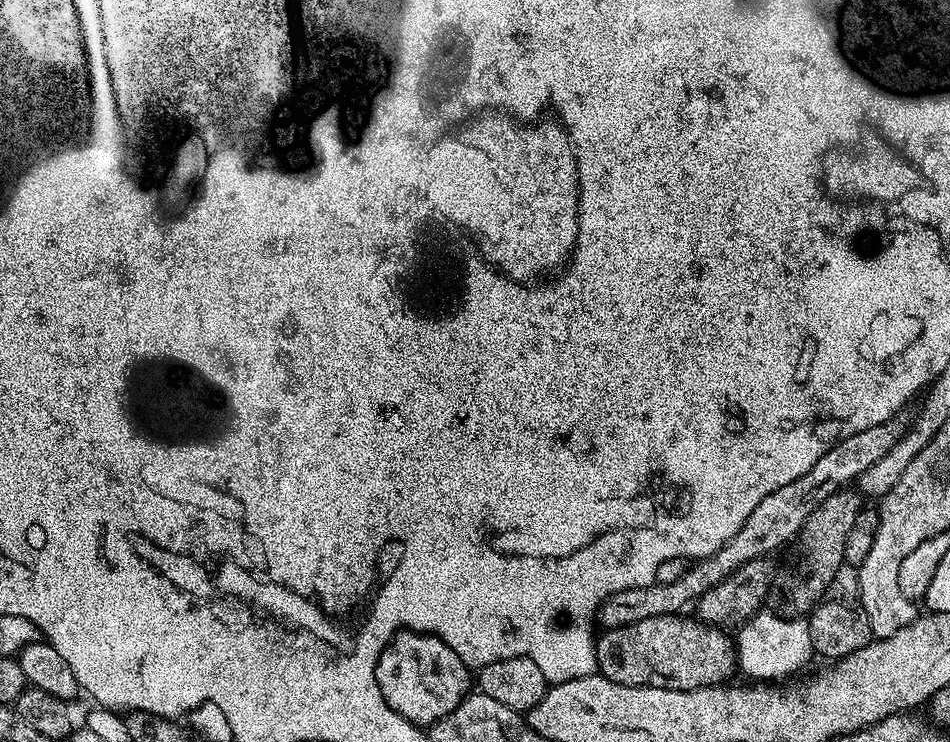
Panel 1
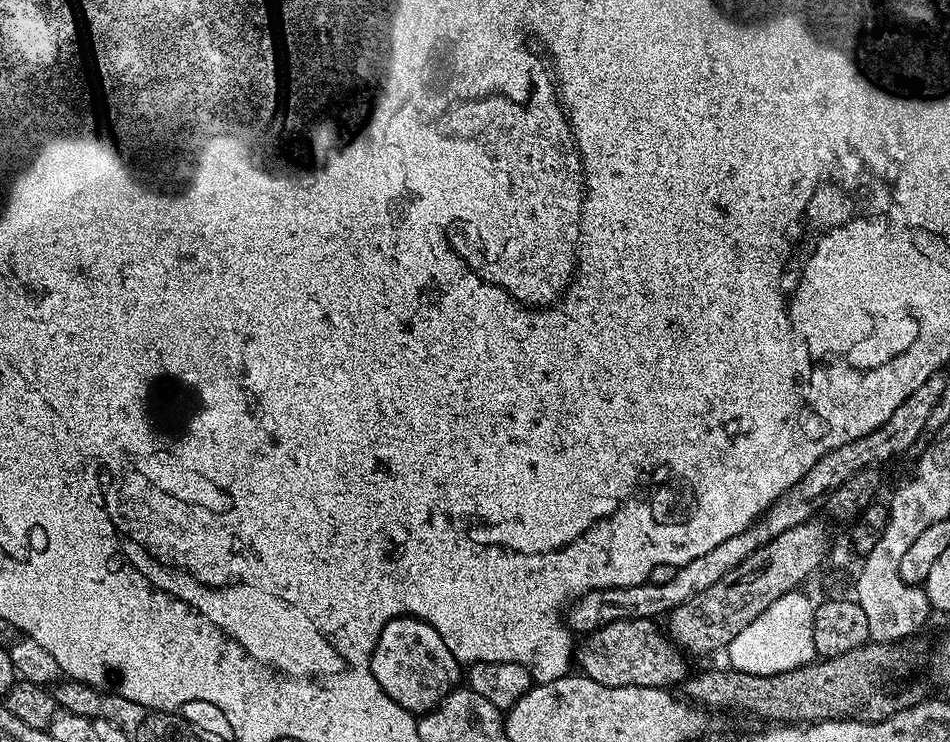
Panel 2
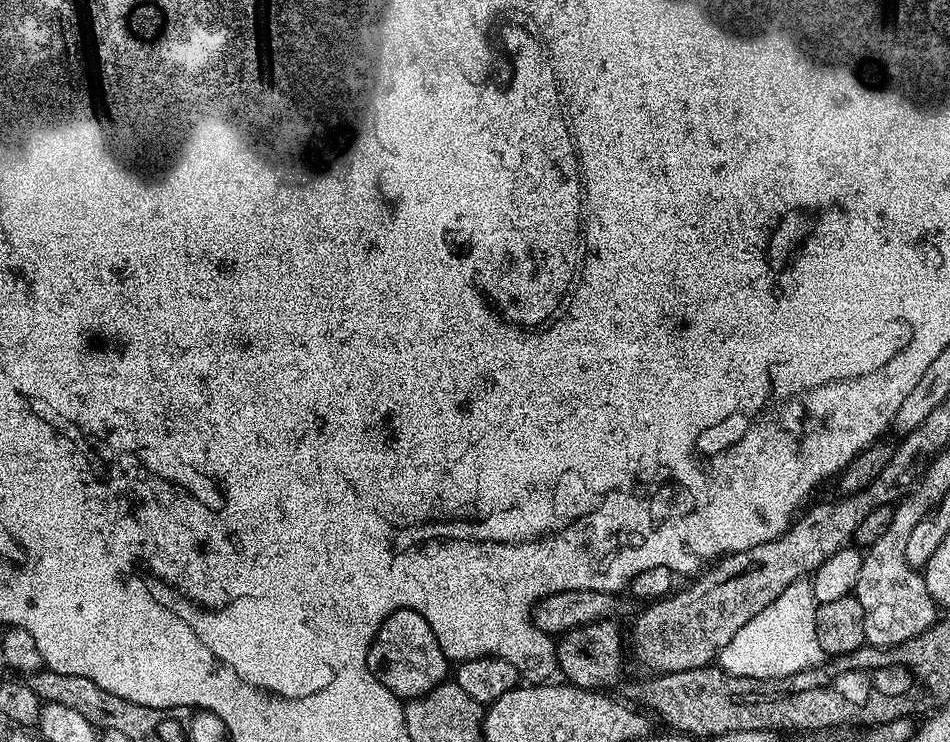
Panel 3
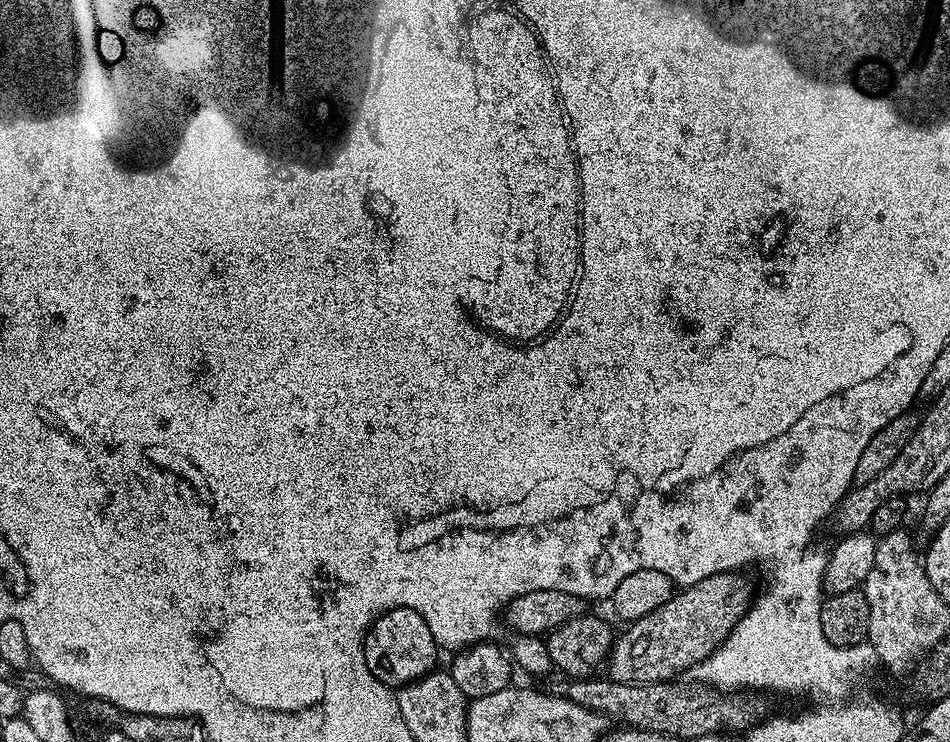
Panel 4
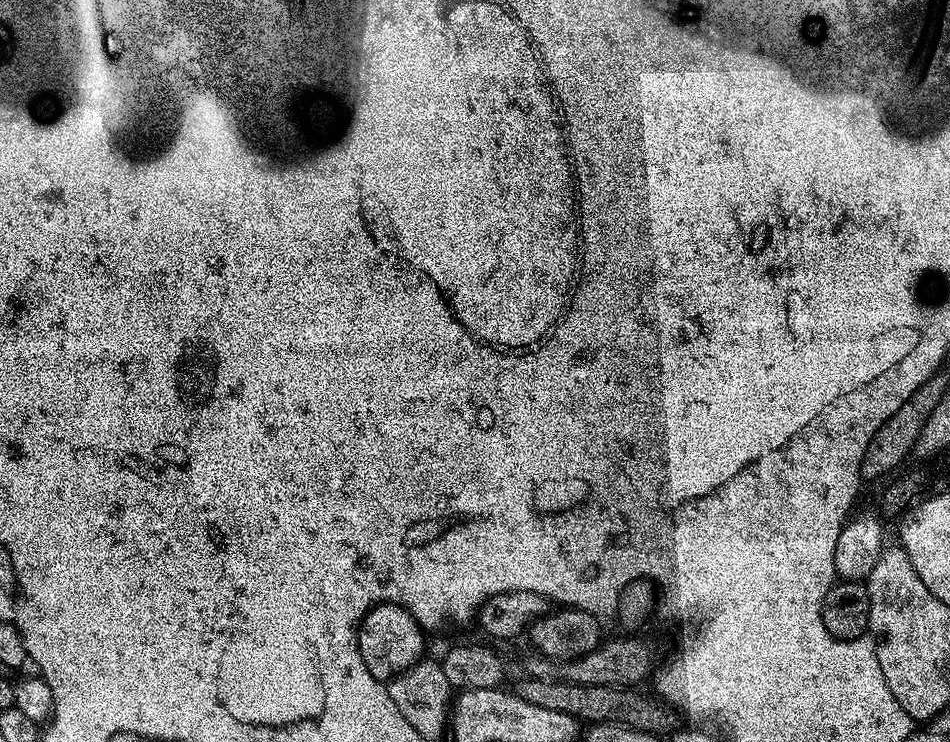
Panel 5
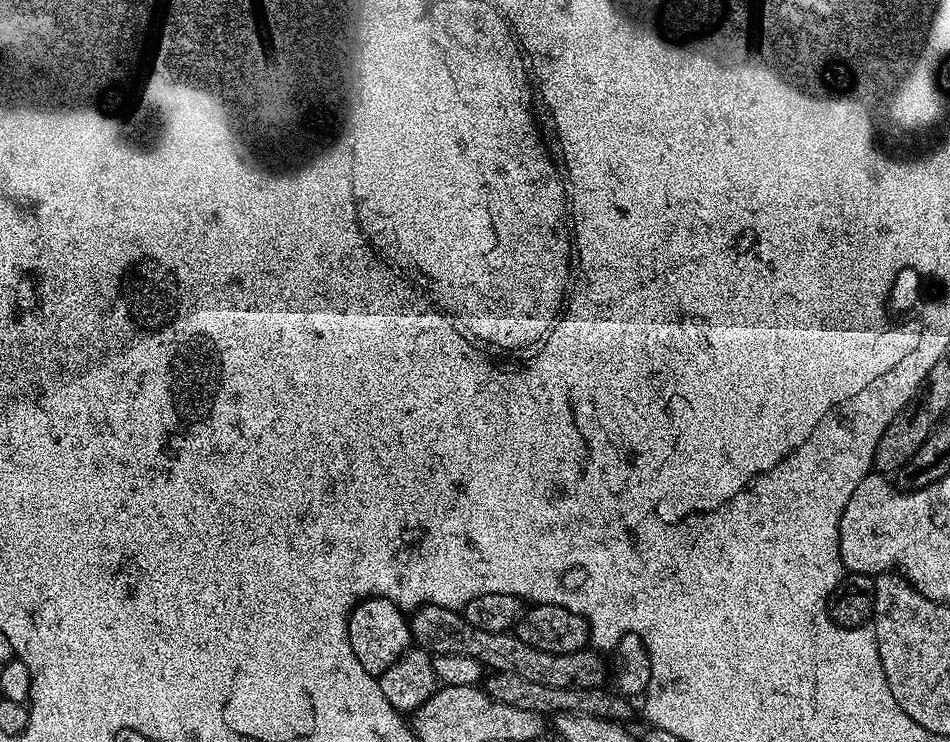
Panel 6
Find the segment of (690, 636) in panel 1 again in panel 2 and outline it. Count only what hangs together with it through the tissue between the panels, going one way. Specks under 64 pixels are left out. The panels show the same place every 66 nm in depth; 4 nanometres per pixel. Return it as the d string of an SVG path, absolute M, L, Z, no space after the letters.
M623 620L622 622L610 622L610 626L602 626L598 630L587 633L584 640L579 641L574 652L574 660L579 671L588 676L594 682L602 682L602 686L638 686L639 688L668 688L676 684L683 685L689 675L689 661L685 653L663 631L656 629L656 620Z

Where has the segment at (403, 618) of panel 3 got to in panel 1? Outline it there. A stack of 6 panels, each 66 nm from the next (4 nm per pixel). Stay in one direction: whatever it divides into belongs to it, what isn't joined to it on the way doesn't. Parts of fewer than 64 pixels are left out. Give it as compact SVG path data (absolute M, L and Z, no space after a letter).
M401 630L384 647L376 663L376 681L382 698L411 724L431 726L446 718L470 694L470 669L436 636Z

